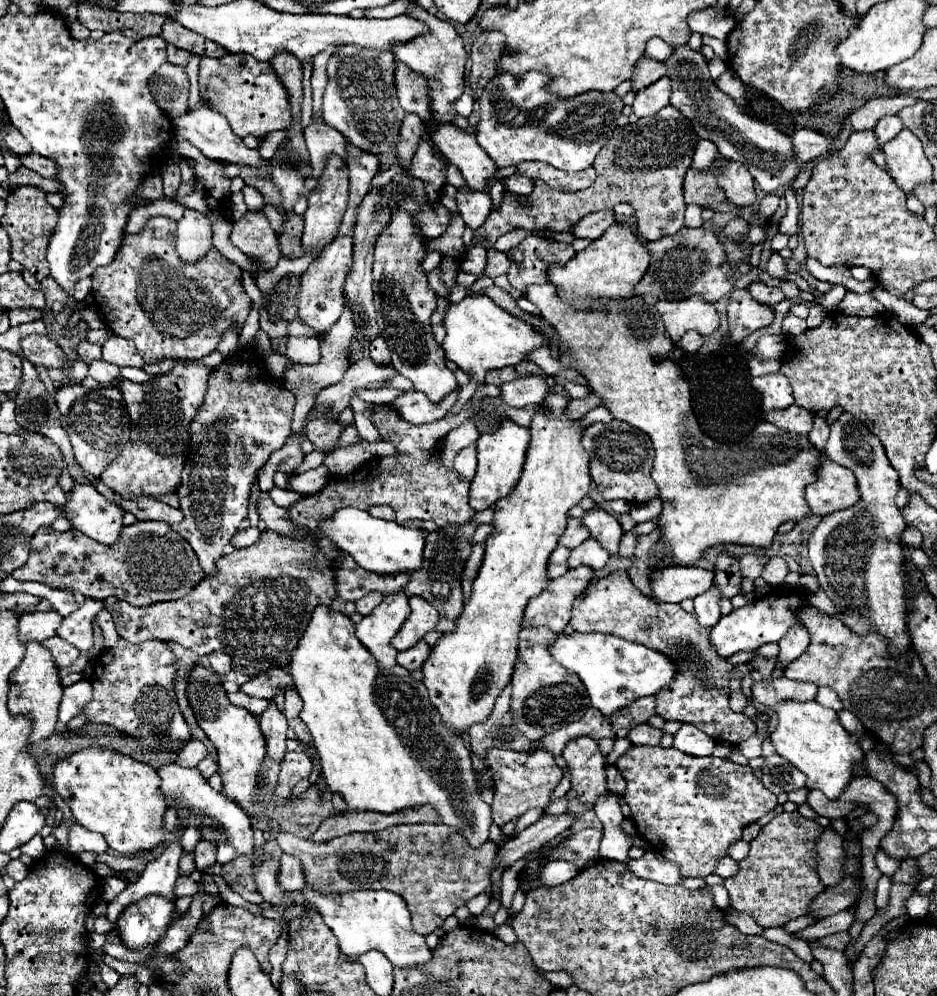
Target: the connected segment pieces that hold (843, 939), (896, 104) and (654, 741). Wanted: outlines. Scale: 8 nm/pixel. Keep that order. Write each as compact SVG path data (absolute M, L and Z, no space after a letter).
M834 933L834 935L828 935L828 937L822 937L822 939L818 939L818 943L822 945L822 947L830 947L830 949L844 949L846 945L848 945L848 933Z
M878 97L878 99L870 99L860 109L852 111L848 115L848 121L856 131L874 129L876 123L884 115L896 115L900 109L904 109L908 105L914 105L914 103L916 103L916 99L912 99L912 97Z
M640 723L628 733L628 739L632 741L632 745L658 745L662 735L664 735L662 729L656 729L648 723Z

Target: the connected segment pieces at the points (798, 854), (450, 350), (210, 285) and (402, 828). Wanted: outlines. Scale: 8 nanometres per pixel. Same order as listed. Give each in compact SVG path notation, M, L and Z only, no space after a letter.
M798 811L776 815L750 843L750 855L738 861L738 873L724 879L722 885L728 889L730 907L748 913L764 929L782 927L784 923L802 917L808 911L812 897L824 891L812 851L820 833L822 827L812 819L804 819Z
M470 295L460 303L450 303L450 309L444 317L446 339L442 343L446 357L454 361L460 369L472 373L472 381L460 389L458 401L450 409L450 413L460 413L464 403L468 403L476 391L476 387L484 381L486 373L492 369L502 369L508 365L518 365L526 359L526 355L538 347L544 347L544 335L532 327L530 323L518 319L510 311L498 307L490 297Z
M152 217L142 233L124 235L114 261L106 267L98 267L92 275L92 297L98 313L114 335L132 339L136 349L148 363L162 359L202 359L216 351L220 337L226 329L242 329L252 309L252 301L242 285L242 269L228 261L214 245L196 263L180 261L176 253L176 221L170 217Z
M430 823L396 825L376 833L350 833L344 837L330 839L326 843L316 843L312 839L298 839L292 833L280 833L276 841L284 853L300 859L306 887L322 895L332 895L332 893L340 895L358 889L386 889L398 893L406 901L412 913L412 925L414 929L418 929L420 935L432 933L458 907L466 905L478 893L490 889L492 857L496 855L496 845L492 841L486 841L482 847L474 849L458 829L452 829L448 825L430 825Z

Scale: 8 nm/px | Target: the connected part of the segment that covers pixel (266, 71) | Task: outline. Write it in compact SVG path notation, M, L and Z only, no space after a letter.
M226 53L218 59L204 55L200 59L200 95L204 97L206 107L222 113L228 119L238 137L264 137L272 131L284 129L290 119L288 93L284 93L284 87L280 81L276 81L272 65L256 61L248 55Z

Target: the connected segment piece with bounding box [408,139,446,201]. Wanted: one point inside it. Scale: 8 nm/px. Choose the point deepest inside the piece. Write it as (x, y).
(425, 166)

